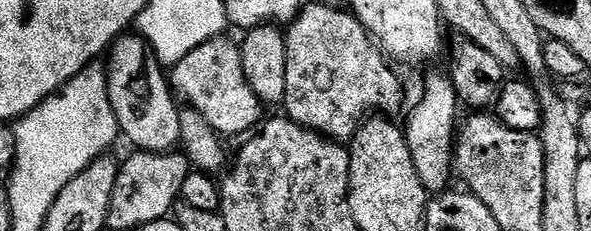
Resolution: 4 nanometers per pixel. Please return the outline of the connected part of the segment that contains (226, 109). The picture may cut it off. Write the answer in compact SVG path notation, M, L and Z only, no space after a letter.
M229 36L212 38L207 44L183 56L183 60L172 67L171 86L178 99L184 102L185 98L184 105L188 109L194 110L213 131L222 136L248 135L262 121L263 104L255 92L251 92L251 84L247 84L243 76L241 47Z

